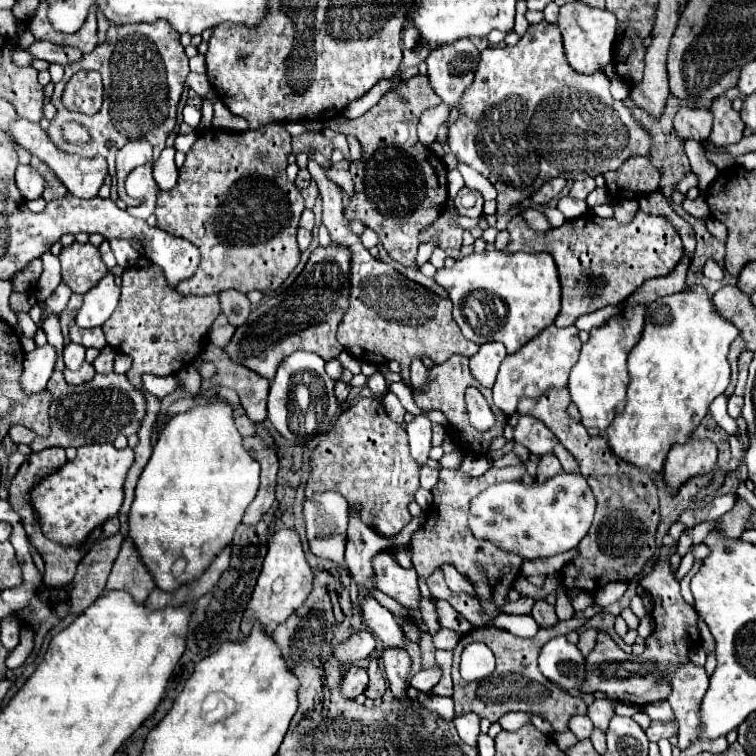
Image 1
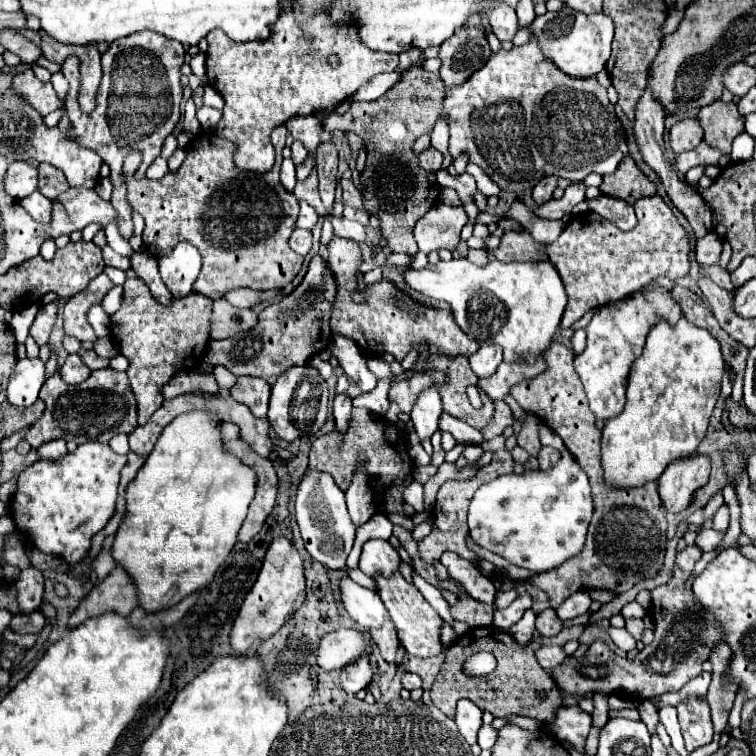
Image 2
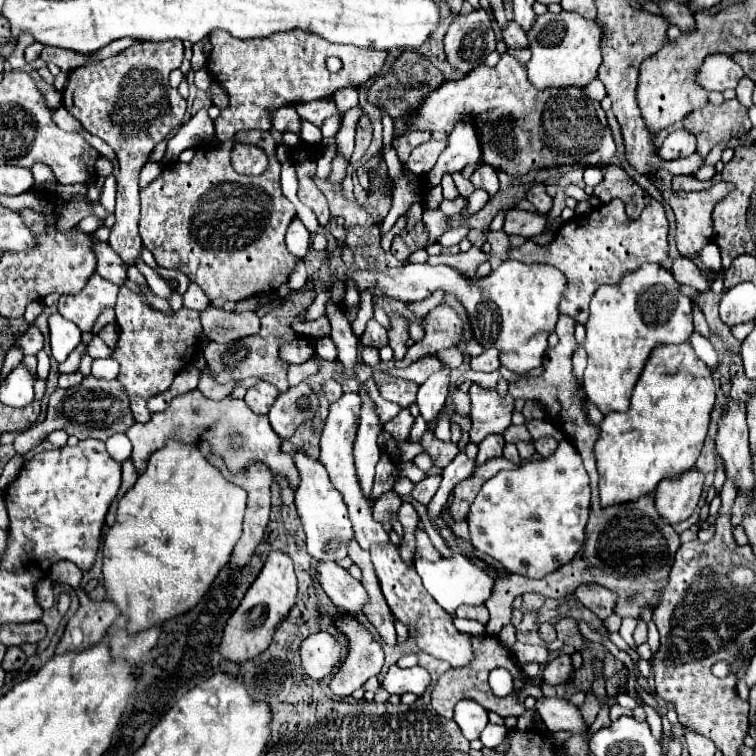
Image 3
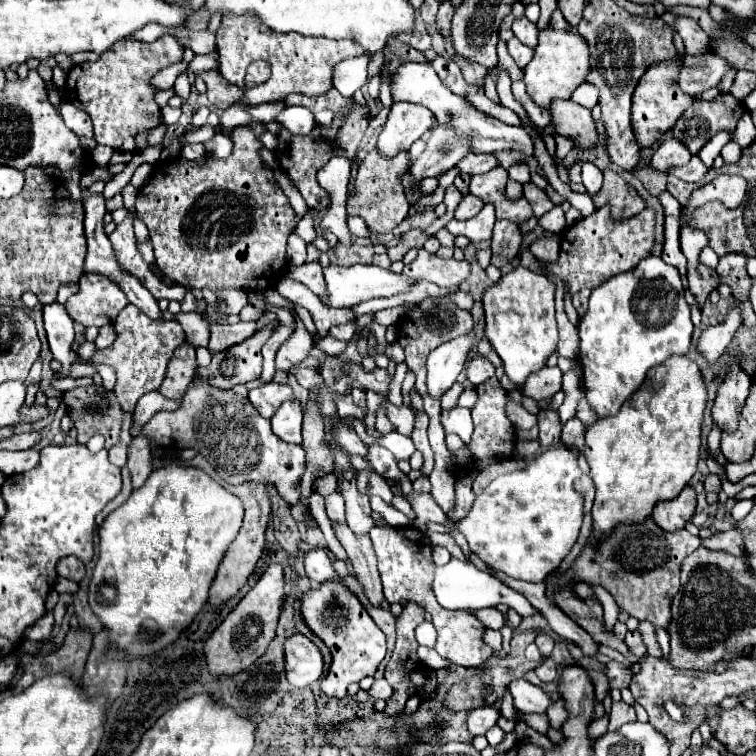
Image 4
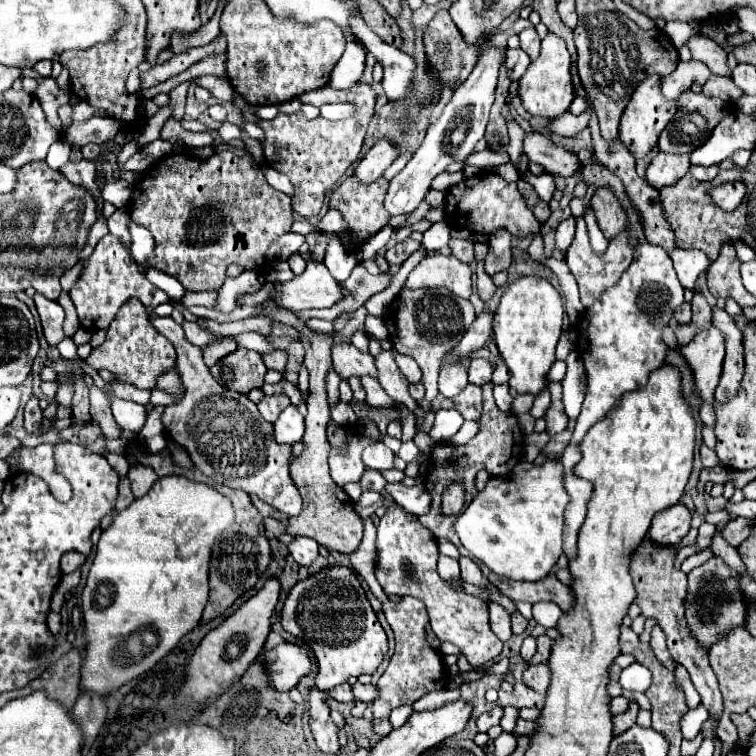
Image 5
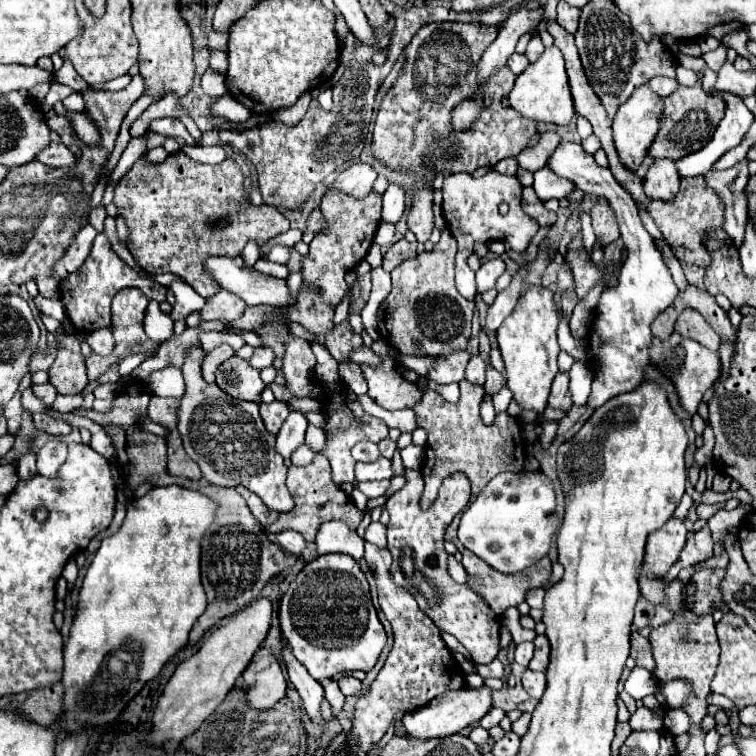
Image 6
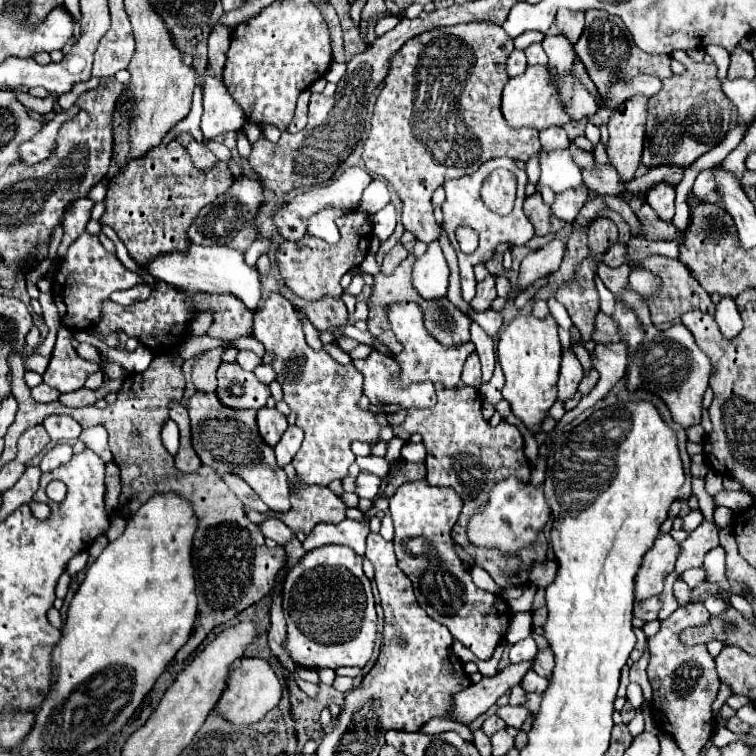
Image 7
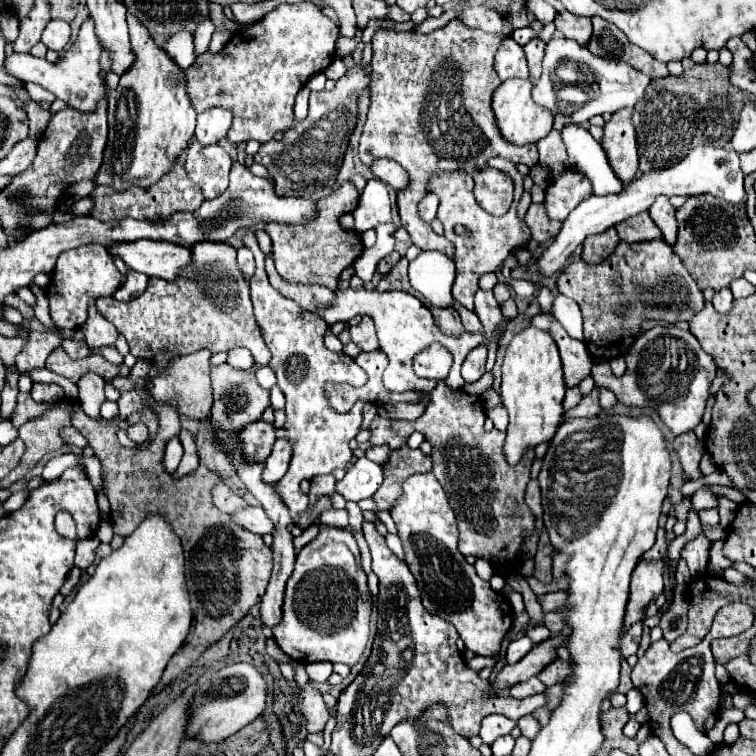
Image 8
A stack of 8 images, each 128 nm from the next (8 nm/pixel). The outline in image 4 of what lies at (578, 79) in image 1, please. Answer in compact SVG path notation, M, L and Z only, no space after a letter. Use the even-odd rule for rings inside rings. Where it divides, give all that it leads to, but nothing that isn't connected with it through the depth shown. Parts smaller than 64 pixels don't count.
M554 100L552 102L552 124L558 134L570 134L576 138L576 146L590 148L596 144L594 120L588 108L578 106L572 100ZM396 102L390 108L388 120L378 136L376 150L380 156L396 156L398 152L408 152L410 146L434 124L434 116L428 108L420 104Z

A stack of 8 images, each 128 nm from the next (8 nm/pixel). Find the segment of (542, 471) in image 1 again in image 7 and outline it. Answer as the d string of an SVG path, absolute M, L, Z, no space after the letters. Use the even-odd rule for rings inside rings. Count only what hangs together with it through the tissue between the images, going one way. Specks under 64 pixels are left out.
M572 350L562 352L562 368L560 368L560 380L558 380L558 400L568 400L578 390L578 384L582 380L582 364L578 362L576 354Z

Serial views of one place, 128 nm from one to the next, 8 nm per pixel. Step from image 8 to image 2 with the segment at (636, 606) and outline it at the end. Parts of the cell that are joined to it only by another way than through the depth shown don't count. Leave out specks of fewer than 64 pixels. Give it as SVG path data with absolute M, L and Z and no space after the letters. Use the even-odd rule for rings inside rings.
M690 456L688 460L678 460L668 466L658 478L658 494L666 512L684 512L692 504L694 492L706 486L710 468L708 456Z

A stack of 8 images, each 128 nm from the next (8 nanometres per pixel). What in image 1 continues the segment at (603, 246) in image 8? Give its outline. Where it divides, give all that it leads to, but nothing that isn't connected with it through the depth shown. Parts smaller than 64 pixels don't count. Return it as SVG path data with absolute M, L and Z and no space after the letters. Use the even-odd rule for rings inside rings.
M646 156L628 158L618 170L604 174L612 200L630 200L632 194L648 194L658 190L660 174Z

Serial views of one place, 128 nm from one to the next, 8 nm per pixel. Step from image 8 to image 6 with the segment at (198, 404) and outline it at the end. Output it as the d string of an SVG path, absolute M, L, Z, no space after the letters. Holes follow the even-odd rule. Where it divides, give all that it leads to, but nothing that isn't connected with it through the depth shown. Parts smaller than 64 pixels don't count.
M220 344L218 348L214 348L202 362L202 376L206 382L214 382L214 372L218 370L218 366L222 362L226 362L230 356L234 354L234 350L228 344Z

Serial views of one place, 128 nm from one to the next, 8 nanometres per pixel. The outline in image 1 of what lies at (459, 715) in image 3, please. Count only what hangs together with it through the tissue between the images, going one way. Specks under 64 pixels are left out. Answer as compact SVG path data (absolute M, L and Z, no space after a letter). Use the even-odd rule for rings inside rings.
M468 712L464 716L458 716L454 718L454 724L456 724L456 730L460 734L460 738L470 744L470 746L476 746L476 738L480 734L480 718L474 714L474 712Z

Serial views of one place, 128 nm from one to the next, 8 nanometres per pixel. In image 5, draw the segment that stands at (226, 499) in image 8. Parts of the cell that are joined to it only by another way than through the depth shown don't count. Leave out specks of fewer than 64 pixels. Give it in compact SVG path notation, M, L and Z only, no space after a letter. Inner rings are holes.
M272 310L270 312L272 320L282 322L286 326L292 326L298 330L306 356L304 356L304 366L310 372L310 394L308 394L308 416L306 416L306 434L304 434L304 442L306 442L306 450L302 452L302 456L294 458L290 464L290 476L304 500L302 512L298 516L290 516L288 518L288 534L294 536L308 536L312 540L316 540L322 546L334 546L336 552L342 554L352 554L358 544L362 542L362 520L360 516L356 516L354 510L354 502L348 498L348 494L334 484L334 480L330 478L328 472L328 454L330 454L330 444L326 440L326 426L330 420L330 412L328 412L328 400L326 400L326 374L332 366L332 358L330 358L330 348L332 348L332 334L326 332L314 332L310 328L306 328L304 320L300 320L296 314L292 312L284 312L284 310Z

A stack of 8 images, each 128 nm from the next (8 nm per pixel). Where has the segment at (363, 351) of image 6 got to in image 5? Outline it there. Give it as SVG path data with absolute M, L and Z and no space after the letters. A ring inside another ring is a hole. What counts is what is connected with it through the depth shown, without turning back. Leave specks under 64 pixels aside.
M382 352L378 358L376 358L376 368L380 372L378 376L378 382L382 384L382 388L386 390L388 396L400 400L406 408L410 408L414 414L422 414L422 410L416 406L416 400L410 396L408 392L408 380L400 374L396 362L394 362L394 356L392 352Z

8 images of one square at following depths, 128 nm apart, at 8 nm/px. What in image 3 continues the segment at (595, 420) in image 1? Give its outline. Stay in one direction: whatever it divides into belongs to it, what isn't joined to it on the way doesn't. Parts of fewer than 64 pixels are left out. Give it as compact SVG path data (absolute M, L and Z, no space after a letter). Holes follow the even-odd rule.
M644 264L636 272L626 272L620 284L600 286L590 302L590 318L584 324L588 366L584 390L602 414L624 412L636 378L644 370L650 352L658 344L688 342L692 326L692 300L680 292L672 272L658 264Z

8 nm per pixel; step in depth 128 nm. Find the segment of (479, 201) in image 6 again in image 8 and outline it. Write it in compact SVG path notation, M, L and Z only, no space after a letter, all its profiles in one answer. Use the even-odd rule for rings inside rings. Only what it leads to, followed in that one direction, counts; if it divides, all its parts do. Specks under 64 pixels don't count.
M492 158L492 160L488 160L488 166L492 166L496 170L504 170L508 176L514 176L514 202L512 202L510 210L500 218L490 216L486 210L482 210L476 204L476 198L472 194L474 182L472 182L472 176L466 176L466 172L440 172L440 176L432 176L432 180L428 182L428 192L436 194L440 198L438 220L444 224L446 236L448 238L458 236L454 232L456 224L462 224L470 232L470 236L460 236L460 264L456 264L456 280L454 280L454 288L452 288L452 296L460 304L464 304L468 310L474 310L472 300L478 290L478 278L482 274L494 272L498 266L502 266L502 262L510 256L510 252L518 244L524 242L524 236L526 236L526 228L516 216L516 206L524 192L522 174L516 170L516 166L510 160L504 160L504 158Z

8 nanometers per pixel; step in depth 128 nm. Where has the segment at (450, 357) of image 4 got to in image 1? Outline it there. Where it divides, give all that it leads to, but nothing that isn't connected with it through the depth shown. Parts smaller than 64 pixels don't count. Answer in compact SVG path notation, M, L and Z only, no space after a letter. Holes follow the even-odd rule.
M426 414L414 416L414 420L406 428L410 438L410 452L412 458L418 462L418 466L424 466L430 452L430 440L432 440L432 422Z

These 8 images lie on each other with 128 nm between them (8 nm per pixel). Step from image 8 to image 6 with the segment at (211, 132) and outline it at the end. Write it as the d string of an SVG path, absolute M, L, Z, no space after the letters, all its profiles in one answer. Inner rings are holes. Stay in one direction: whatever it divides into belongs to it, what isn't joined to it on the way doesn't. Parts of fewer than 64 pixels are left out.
M225 93L210 104L210 116L220 116L228 122L244 122L248 118L248 110L229 93Z

